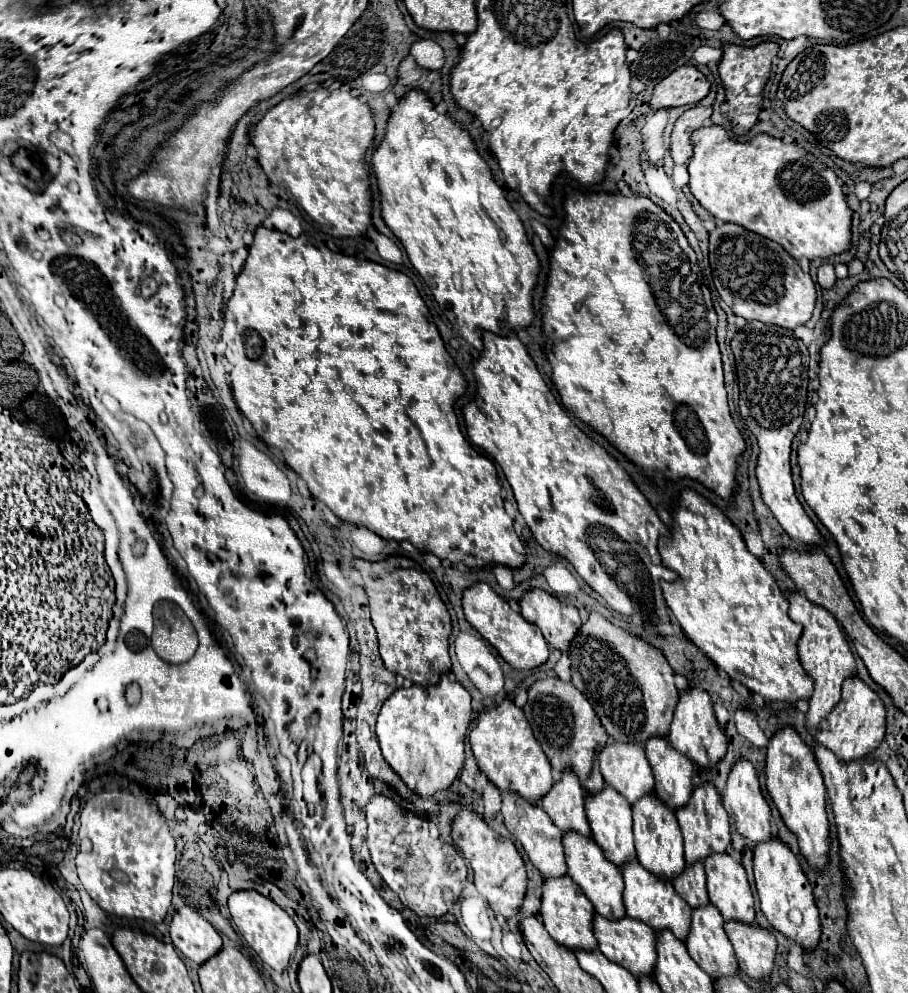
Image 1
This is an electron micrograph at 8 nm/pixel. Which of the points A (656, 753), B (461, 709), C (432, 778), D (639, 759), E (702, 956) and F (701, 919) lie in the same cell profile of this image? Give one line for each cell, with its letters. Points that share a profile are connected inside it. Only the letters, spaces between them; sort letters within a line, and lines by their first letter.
A
B C
D
E F

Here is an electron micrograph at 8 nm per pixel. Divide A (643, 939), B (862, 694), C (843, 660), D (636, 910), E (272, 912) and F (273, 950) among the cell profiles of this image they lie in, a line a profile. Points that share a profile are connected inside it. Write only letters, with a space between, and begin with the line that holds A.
A
B
C
D
E F

